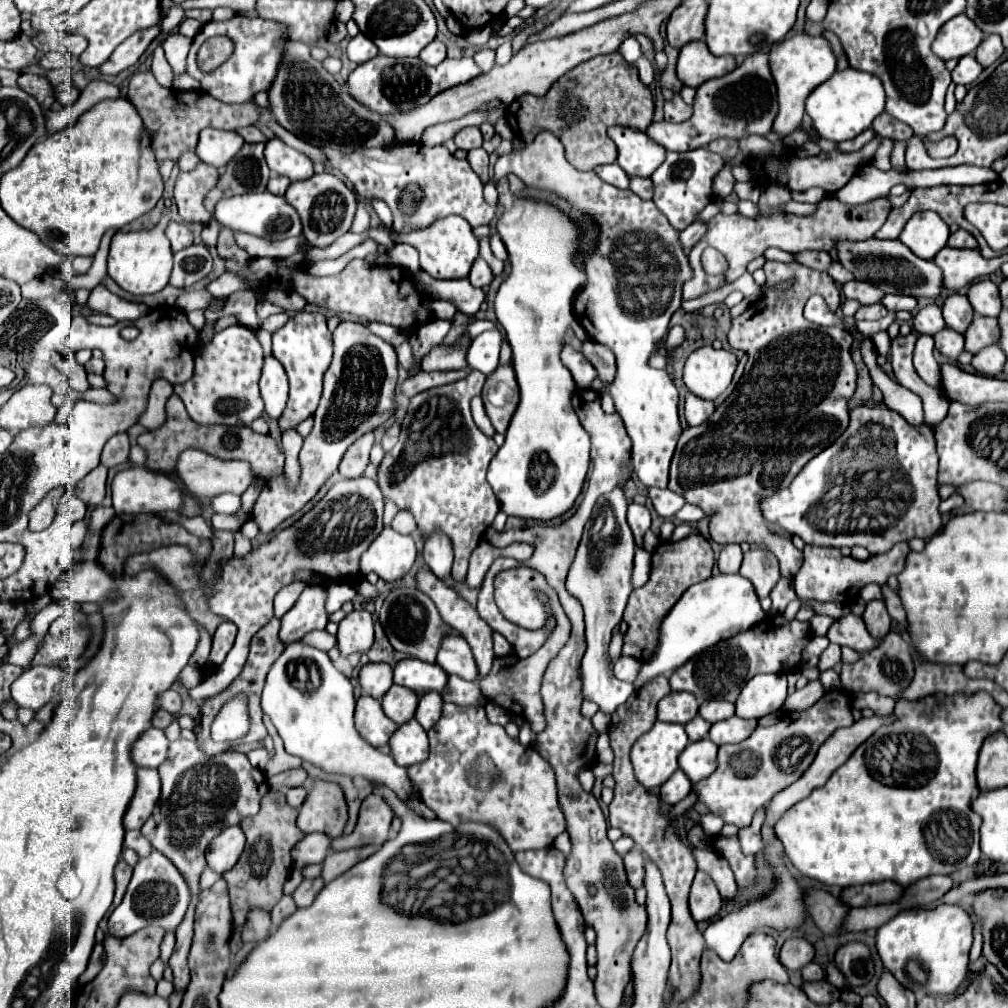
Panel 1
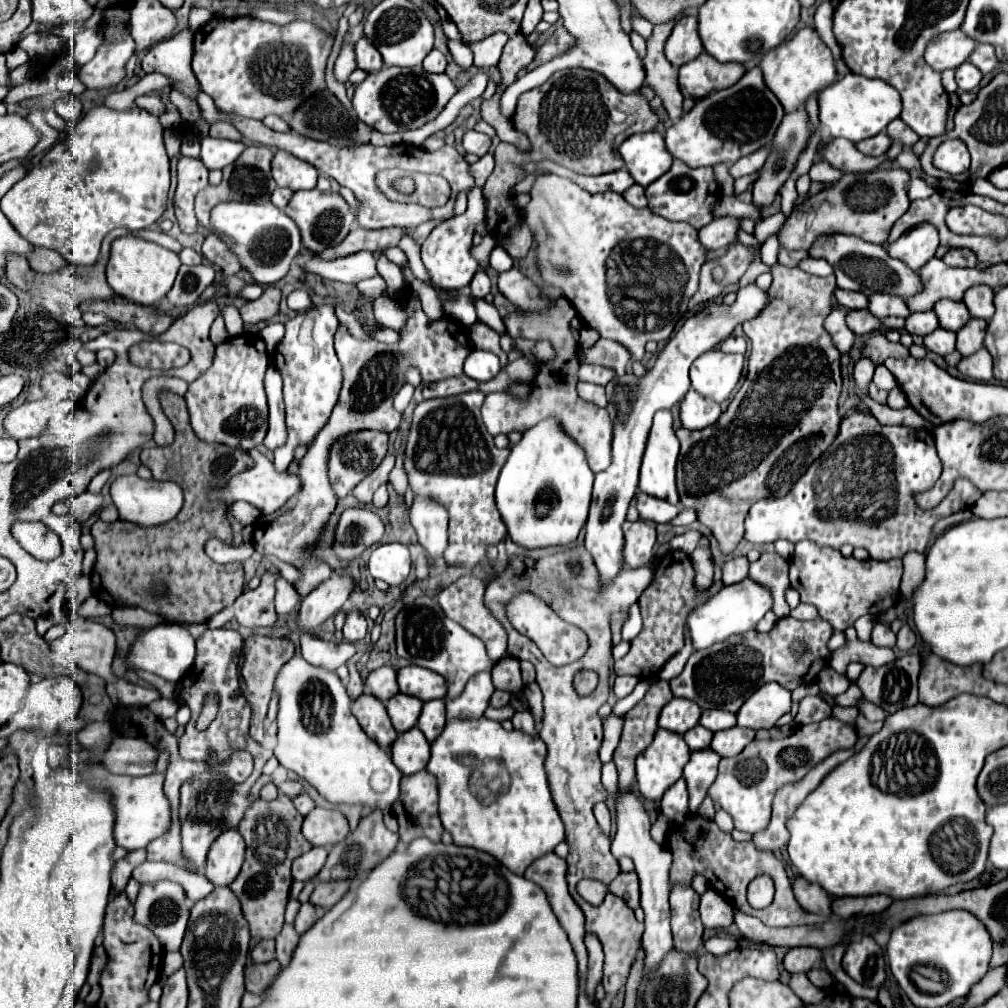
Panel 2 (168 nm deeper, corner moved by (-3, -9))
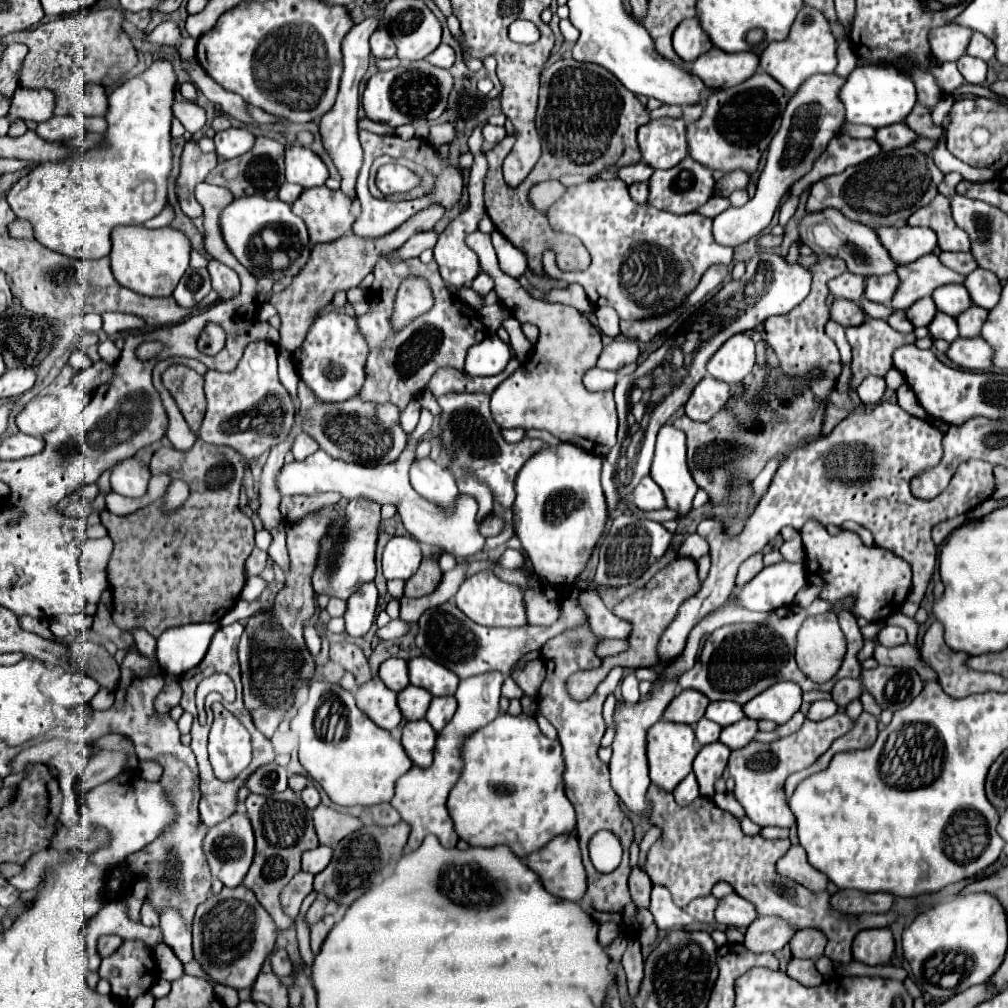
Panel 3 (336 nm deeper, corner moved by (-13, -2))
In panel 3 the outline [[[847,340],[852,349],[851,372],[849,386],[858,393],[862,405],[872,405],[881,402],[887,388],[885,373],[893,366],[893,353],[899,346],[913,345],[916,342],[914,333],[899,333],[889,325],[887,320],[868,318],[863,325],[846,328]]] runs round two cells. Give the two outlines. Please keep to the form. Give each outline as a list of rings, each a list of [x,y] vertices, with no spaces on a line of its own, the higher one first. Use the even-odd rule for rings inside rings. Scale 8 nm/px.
[[[868,318],[868,321],[863,322],[863,325],[846,328],[846,336],[852,349],[852,377],[849,386],[853,389],[857,388],[859,383],[865,380],[865,377],[885,377],[885,373],[893,366],[894,350],[899,346],[913,345],[916,342],[914,333],[899,333],[884,319]]]
[[[868,376],[859,383],[855,392],[858,393],[862,405],[870,406],[881,402],[886,388],[885,379],[878,376]]]

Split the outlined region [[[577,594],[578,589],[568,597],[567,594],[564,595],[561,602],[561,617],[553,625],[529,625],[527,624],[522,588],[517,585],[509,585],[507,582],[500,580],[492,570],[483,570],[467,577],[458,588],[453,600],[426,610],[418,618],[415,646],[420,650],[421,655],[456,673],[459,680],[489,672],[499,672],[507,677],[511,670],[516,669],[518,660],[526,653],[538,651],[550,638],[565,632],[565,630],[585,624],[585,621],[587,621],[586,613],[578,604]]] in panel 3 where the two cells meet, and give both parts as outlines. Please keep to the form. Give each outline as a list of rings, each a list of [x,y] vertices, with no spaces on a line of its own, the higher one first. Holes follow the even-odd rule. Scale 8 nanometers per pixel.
[[[483,570],[467,577],[458,588],[453,602],[466,617],[484,627],[519,628],[527,624],[522,588],[500,580],[492,570]]]
[[[578,589],[568,597],[567,594],[564,595],[561,602],[561,617],[553,625],[535,626],[526,624],[519,628],[491,628],[478,625],[469,617],[466,617],[456,607],[453,600],[446,601],[440,606],[426,610],[418,618],[415,646],[420,650],[421,655],[456,673],[459,680],[489,672],[499,672],[507,677],[511,670],[516,669],[518,660],[526,653],[538,651],[550,638],[565,632],[565,630],[585,624],[585,621],[587,621],[586,613],[578,604],[577,594]]]

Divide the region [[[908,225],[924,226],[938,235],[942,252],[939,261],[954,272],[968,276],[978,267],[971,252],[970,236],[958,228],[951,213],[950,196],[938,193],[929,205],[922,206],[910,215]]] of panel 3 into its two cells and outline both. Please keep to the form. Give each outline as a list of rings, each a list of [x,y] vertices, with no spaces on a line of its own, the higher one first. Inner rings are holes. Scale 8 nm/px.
[[[939,192],[929,205],[922,206],[910,215],[907,224],[934,230],[942,252],[971,250],[970,236],[958,228],[952,217],[950,196]]]
[[[971,250],[943,251],[939,254],[939,261],[942,261],[947,268],[953,269],[954,272],[961,273],[962,276],[970,275],[978,267]]]

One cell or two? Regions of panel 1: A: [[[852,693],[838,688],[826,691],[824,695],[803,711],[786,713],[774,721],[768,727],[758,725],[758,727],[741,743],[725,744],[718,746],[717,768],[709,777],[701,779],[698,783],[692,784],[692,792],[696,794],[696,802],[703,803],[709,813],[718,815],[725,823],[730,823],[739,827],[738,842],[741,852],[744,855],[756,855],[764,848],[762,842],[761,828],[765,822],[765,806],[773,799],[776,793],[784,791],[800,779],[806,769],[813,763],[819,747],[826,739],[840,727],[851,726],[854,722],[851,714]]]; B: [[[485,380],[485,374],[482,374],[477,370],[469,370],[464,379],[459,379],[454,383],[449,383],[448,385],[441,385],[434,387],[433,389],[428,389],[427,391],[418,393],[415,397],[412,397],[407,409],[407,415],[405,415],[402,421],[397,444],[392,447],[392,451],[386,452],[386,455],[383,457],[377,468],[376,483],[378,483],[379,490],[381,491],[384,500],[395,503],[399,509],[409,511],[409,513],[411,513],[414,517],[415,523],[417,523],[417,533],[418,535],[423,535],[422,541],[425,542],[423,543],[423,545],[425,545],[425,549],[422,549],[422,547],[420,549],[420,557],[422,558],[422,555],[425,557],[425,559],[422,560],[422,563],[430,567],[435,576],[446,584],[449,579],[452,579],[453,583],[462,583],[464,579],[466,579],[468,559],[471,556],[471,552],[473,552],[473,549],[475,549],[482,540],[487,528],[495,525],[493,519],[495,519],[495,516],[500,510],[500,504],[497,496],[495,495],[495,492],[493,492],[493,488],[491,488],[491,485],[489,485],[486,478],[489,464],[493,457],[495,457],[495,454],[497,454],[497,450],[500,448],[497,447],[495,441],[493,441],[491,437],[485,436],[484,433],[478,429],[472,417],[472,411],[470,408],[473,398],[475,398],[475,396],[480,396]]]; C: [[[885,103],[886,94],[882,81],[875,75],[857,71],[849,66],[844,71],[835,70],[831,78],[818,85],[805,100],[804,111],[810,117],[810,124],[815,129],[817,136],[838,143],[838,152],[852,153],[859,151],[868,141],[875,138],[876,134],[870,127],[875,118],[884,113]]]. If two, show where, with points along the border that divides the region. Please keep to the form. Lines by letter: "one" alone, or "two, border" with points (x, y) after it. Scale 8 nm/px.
A: two, border (763, 808), (759, 809), (752, 816), (751, 822), (747, 826), (739, 830)
B: two, border (424, 541), (438, 529), (449, 540), (453, 551), (451, 578)
C: two, border (869, 128), (853, 138), (842, 140), (838, 143)

